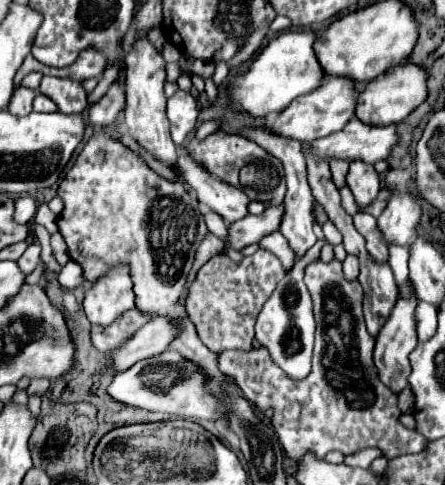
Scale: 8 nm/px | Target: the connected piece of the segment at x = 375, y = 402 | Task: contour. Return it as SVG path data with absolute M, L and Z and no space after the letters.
M315 259L305 267L305 285L313 297L317 321L309 379L299 383L291 381L263 347L251 351L225 351L219 355L219 369L235 379L247 401L261 407L273 407L275 413L271 423L283 449L293 459L303 457L307 451L325 457L325 453L335 449L343 455L351 455L365 447L381 449L387 459L421 453L427 447L427 439L399 421L401 409L397 407L397 395L377 377L371 359L375 337L371 337L365 327L361 283L357 279L349 281L341 271L341 263L335 259L329 263Z

